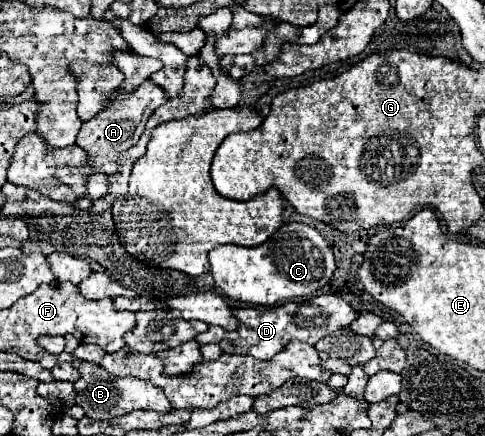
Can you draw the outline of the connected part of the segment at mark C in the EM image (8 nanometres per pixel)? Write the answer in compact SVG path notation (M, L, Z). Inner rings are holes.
M286 222L276 230L276 238L268 242L244 248L244 246L216 246L210 250L210 272L214 276L214 288L226 298L236 302L248 302L256 306L284 304L292 298L314 296L336 268L334 254L320 232L308 224Z

